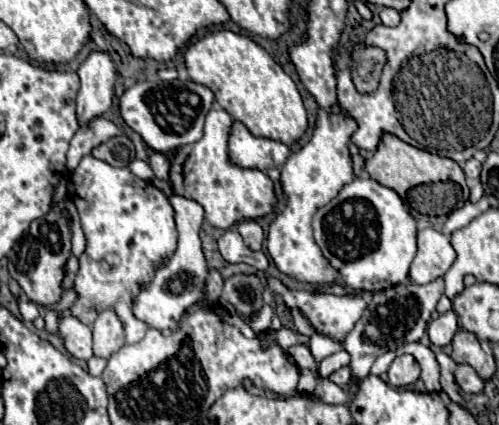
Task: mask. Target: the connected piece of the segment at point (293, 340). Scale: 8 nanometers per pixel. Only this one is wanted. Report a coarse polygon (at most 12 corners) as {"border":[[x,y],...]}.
{"border":[[282,327],[276,343],[282,349],[290,345],[308,343],[308,337],[290,327]]}

